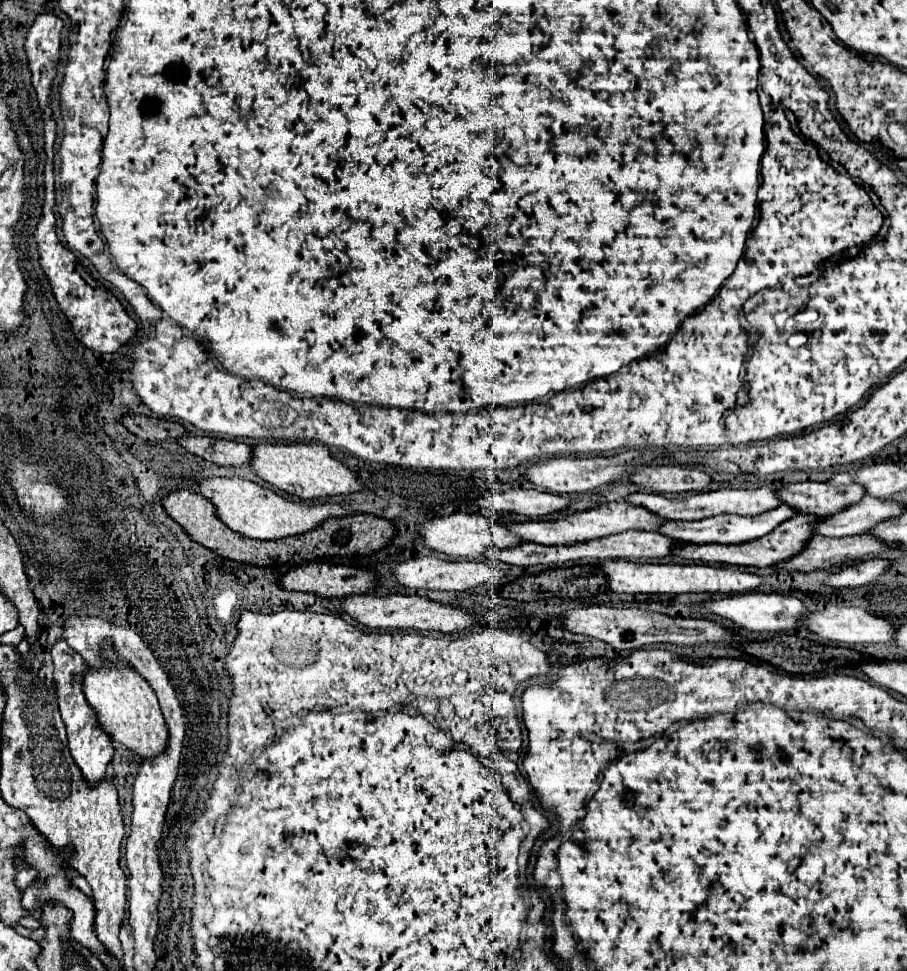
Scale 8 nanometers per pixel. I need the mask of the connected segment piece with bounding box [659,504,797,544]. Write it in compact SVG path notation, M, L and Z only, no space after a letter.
M779 506L775 510L769 510L765 514L757 514L757 516L733 516L733 514L723 514L723 516L713 516L713 518L705 518L705 520L697 520L697 522L667 522L659 532L671 538L679 538L683 542L691 542L691 544L741 544L741 542L751 542L761 538L763 534L773 532L781 522L793 518L797 512L791 510L791 506Z

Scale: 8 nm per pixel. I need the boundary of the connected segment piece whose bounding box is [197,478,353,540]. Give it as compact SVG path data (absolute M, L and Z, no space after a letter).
M207 478L201 480L199 494L209 498L217 506L217 516L235 532L255 538L255 540L279 540L295 534L305 534L315 530L325 522L325 518L343 518L345 514L353 514L345 510L341 504L303 504L287 500L269 488L263 488L255 482L241 478Z

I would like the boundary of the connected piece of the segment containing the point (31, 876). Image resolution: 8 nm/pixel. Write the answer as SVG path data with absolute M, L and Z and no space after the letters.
M20 869L17 872L17 876L15 876L15 886L17 886L19 890L25 890L33 880L37 879L37 876L39 876L39 873L36 870Z

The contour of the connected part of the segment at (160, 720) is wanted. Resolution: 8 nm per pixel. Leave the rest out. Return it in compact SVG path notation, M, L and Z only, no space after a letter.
M125 666L99 670L91 668L89 674L83 678L83 692L87 702L97 712L101 726L115 742L123 744L141 758L151 758L165 752L169 740L169 726L165 726L165 716L161 714L153 688L137 672L129 668L125 670Z

